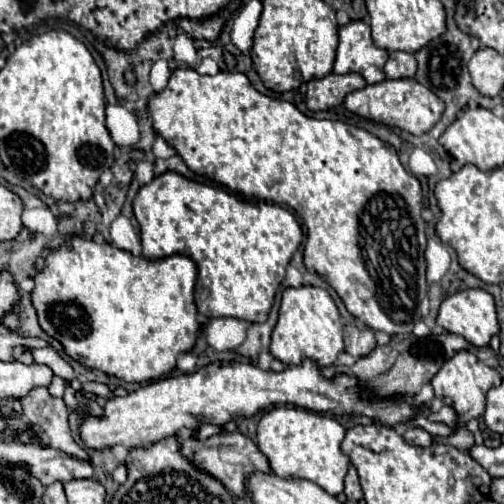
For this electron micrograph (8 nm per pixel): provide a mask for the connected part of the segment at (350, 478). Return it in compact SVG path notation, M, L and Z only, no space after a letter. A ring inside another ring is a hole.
M350 465L348 467L348 475L344 479L344 493L350 501L360 501L362 499L362 489L360 489L360 481L358 481L358 473L356 469Z

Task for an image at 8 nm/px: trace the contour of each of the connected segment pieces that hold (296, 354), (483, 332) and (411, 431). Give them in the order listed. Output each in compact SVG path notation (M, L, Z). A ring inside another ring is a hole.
M304 285L298 289L288 287L282 293L278 323L272 331L270 353L286 365L298 365L302 359L314 359L320 367L330 367L344 351L342 327L342 317L328 291L312 285Z
M466 289L446 297L436 323L448 333L462 335L474 347L486 347L500 331L494 297L484 289Z
M408 427L404 433L402 433L404 441L410 443L410 445L420 445L420 447L428 447L432 445L432 437L428 431L420 429L420 427Z

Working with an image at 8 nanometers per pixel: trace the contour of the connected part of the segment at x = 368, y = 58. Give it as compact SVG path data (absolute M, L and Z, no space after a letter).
M350 21L340 27L340 43L334 61L334 73L360 73L366 83L380 83L388 51L374 45L370 27L364 21Z

